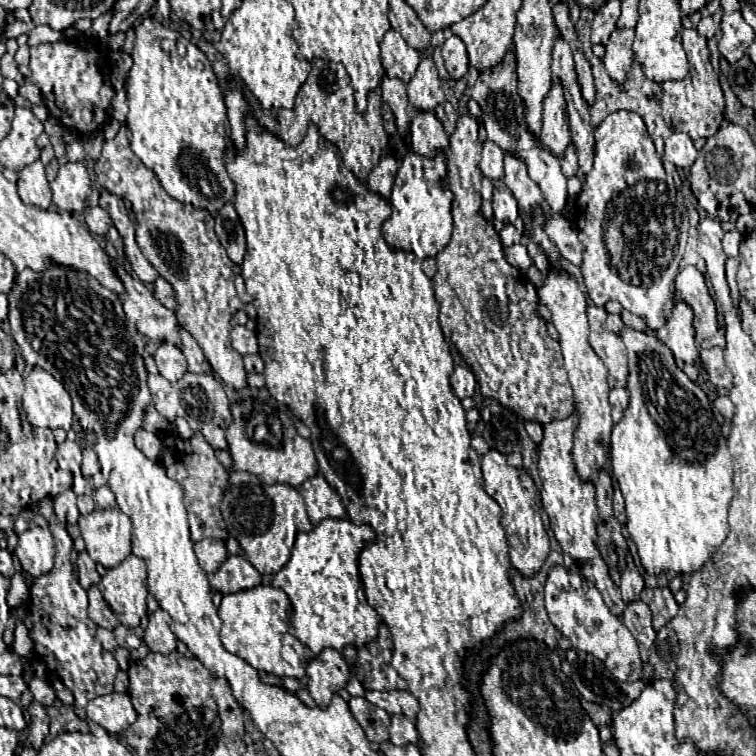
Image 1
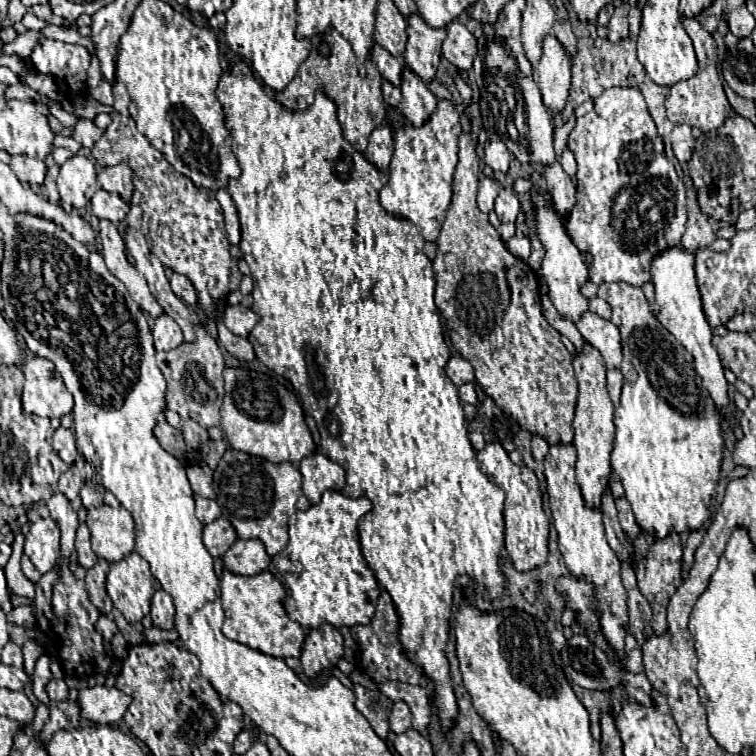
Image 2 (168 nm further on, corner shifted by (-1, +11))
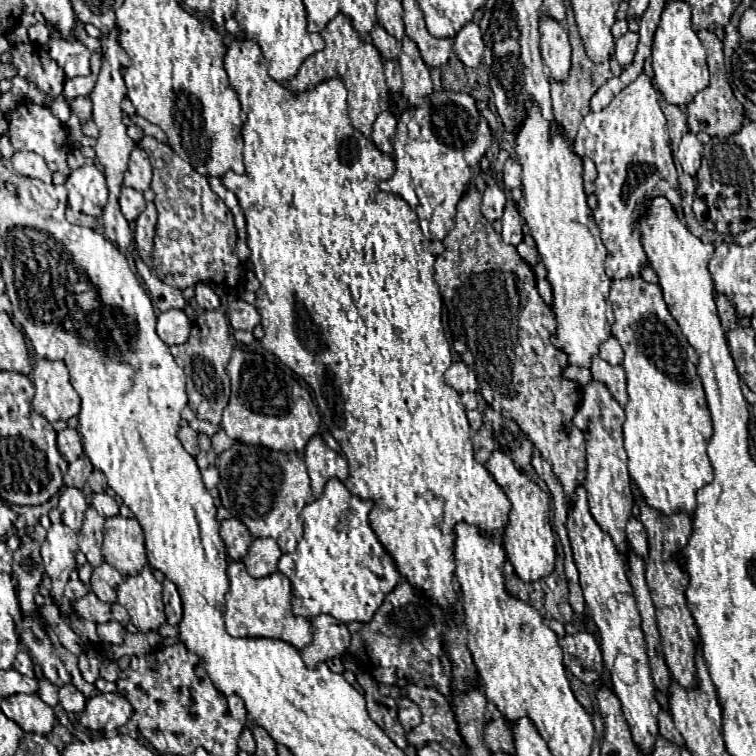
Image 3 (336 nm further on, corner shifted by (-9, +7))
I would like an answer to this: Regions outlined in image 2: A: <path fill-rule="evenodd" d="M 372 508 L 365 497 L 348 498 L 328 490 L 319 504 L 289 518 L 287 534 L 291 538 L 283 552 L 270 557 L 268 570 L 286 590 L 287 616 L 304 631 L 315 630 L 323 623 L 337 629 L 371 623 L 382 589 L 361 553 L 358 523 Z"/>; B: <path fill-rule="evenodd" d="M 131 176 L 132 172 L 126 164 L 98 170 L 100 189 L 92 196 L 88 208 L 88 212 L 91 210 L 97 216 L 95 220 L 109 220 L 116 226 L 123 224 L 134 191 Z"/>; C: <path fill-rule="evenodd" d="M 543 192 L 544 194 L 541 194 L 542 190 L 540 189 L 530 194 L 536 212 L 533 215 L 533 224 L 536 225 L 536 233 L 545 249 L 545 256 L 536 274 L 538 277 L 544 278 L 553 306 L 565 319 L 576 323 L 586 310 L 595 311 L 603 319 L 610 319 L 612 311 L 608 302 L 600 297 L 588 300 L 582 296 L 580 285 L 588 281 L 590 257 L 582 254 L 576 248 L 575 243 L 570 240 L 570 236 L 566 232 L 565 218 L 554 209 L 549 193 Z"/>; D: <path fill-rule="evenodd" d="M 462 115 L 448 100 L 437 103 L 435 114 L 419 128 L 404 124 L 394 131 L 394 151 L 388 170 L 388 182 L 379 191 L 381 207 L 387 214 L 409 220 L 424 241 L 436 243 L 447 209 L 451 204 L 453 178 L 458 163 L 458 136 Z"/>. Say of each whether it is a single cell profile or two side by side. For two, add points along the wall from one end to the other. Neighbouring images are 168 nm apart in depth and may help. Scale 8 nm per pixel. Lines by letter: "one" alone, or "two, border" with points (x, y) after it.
A: one
B: two, border (100, 189), (116, 193), (129, 204)
C: one
D: one

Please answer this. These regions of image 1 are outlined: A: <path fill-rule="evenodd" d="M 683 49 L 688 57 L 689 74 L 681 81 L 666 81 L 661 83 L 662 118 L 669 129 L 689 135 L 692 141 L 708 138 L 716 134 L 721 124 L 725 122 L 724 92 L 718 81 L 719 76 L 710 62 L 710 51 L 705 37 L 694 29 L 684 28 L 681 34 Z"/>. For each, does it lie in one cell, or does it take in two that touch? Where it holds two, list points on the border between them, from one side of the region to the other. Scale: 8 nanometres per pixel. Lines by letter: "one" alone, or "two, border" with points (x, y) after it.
A: one

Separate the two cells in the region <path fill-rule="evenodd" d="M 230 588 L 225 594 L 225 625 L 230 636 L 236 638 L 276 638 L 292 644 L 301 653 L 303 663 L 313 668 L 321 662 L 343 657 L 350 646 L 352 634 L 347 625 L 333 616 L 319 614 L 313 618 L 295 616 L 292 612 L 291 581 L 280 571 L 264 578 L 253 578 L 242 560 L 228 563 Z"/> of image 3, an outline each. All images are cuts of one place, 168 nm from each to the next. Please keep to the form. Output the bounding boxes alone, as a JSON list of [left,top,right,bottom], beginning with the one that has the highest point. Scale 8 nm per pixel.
[[225,560,312,650],[300,614,352,668]]

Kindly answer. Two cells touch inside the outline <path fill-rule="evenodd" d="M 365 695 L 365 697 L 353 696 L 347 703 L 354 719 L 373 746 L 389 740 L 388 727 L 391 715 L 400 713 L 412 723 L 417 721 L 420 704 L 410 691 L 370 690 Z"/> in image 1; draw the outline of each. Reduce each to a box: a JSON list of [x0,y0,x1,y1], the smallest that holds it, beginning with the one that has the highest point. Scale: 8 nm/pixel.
[[365,690,420,723],[347,696,391,746]]

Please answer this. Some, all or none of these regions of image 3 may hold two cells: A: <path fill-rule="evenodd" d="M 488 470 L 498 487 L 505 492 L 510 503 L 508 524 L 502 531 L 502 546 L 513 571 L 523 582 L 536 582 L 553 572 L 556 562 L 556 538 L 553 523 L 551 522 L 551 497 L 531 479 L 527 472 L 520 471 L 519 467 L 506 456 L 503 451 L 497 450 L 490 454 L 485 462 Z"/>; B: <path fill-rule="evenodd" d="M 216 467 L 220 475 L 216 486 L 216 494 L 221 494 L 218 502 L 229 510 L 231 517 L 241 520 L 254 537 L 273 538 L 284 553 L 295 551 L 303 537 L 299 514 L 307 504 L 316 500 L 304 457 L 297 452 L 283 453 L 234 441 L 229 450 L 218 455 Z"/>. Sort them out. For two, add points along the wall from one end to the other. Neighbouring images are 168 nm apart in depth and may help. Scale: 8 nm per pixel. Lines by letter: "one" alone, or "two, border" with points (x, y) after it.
A: one
B: one

